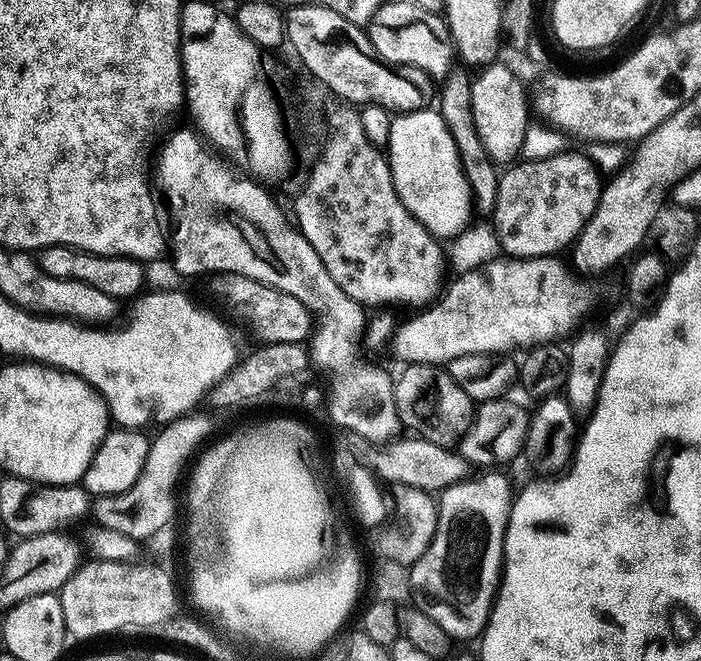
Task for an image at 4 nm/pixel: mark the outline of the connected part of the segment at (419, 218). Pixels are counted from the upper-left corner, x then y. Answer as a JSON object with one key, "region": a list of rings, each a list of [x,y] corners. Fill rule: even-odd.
{"region":[[[428,111],[406,112],[393,119],[386,147],[386,161],[392,188],[404,209],[429,235],[453,238],[469,227],[471,220],[468,219],[474,209],[474,197],[464,177],[460,156],[448,127],[435,111]]]}

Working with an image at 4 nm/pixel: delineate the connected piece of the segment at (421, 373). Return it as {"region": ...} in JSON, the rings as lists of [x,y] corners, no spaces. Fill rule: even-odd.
{"region":[[[413,364],[403,370],[405,372],[394,380],[399,423],[404,428],[417,428],[416,432],[423,439],[442,448],[455,445],[472,425],[474,401],[458,382],[452,380],[447,371],[437,370],[430,364]]]}

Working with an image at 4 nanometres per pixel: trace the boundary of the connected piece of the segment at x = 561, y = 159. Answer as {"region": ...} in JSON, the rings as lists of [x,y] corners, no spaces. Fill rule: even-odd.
{"region":[[[557,150],[552,156],[548,157],[538,157],[536,159],[521,159],[521,164],[513,163],[511,166],[513,168],[508,168],[499,173],[498,179],[496,181],[495,199],[494,203],[491,205],[490,210],[492,210],[492,222],[490,222],[490,228],[492,232],[495,233],[495,238],[499,244],[499,251],[501,253],[507,254],[512,258],[527,258],[529,256],[544,256],[547,254],[554,254],[558,252],[558,248],[564,248],[573,243],[577,239],[577,236],[585,228],[585,225],[591,219],[594,211],[596,211],[597,200],[600,196],[600,191],[602,187],[602,180],[596,177],[596,168],[583,156],[580,152],[563,152],[563,150]]]}

